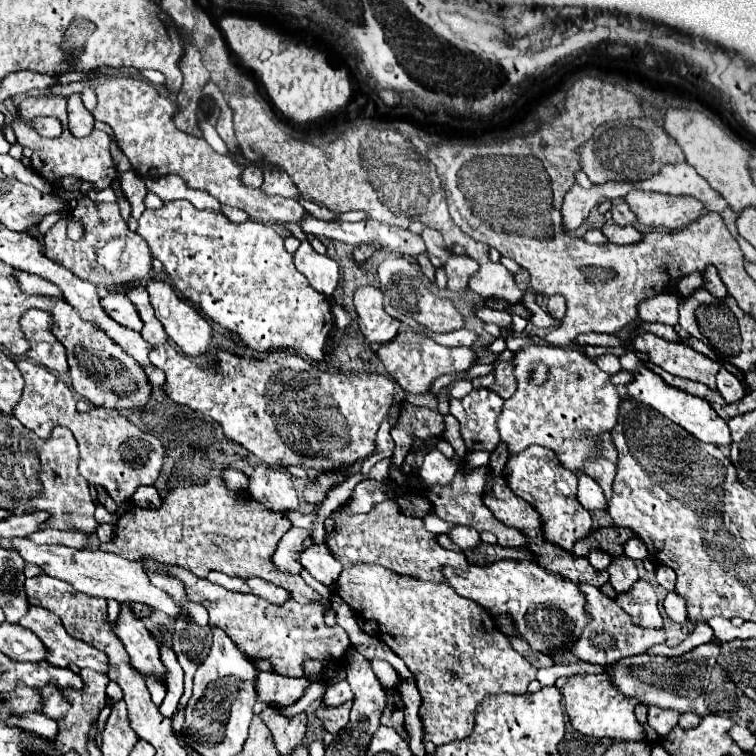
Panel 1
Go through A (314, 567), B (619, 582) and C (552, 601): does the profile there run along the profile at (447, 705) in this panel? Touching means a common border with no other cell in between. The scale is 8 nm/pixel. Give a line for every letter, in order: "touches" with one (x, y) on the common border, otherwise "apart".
A: touches (338, 576)
B: apart
C: touches (469, 599)

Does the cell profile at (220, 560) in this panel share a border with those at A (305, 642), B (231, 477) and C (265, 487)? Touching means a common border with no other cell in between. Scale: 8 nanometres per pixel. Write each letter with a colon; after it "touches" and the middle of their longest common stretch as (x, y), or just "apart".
A: touches (190, 571)
B: touches (230, 489)
C: touches (262, 503)

